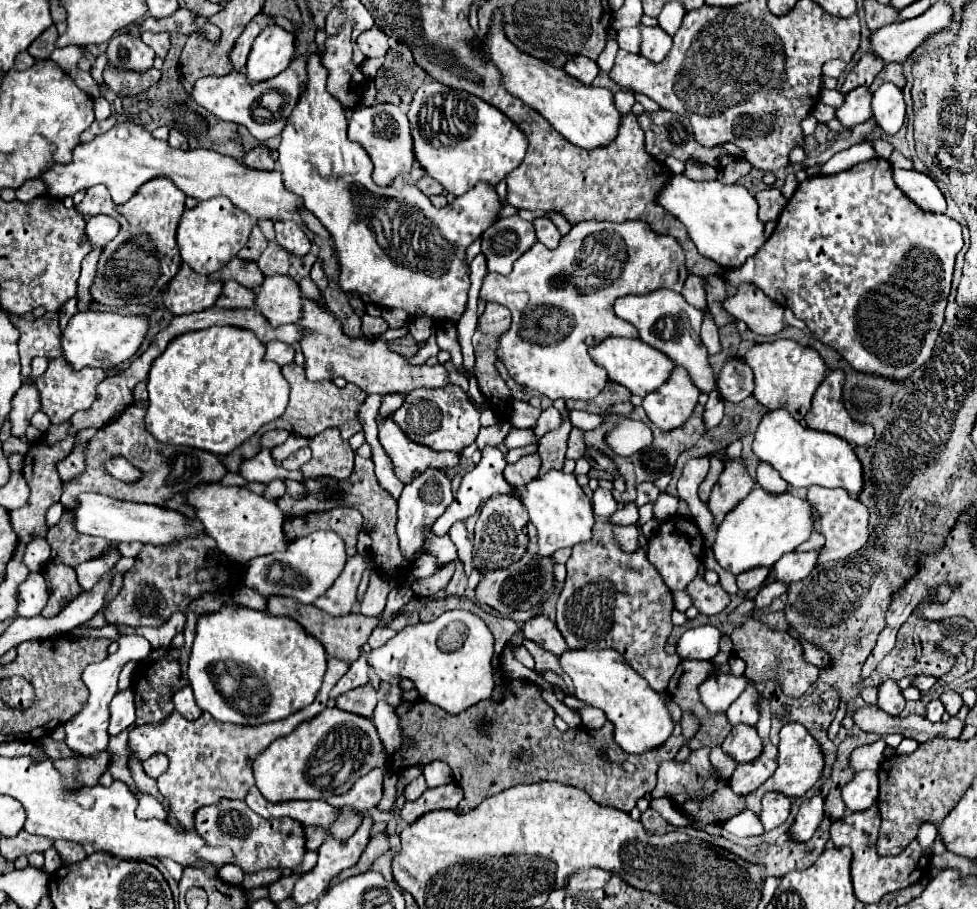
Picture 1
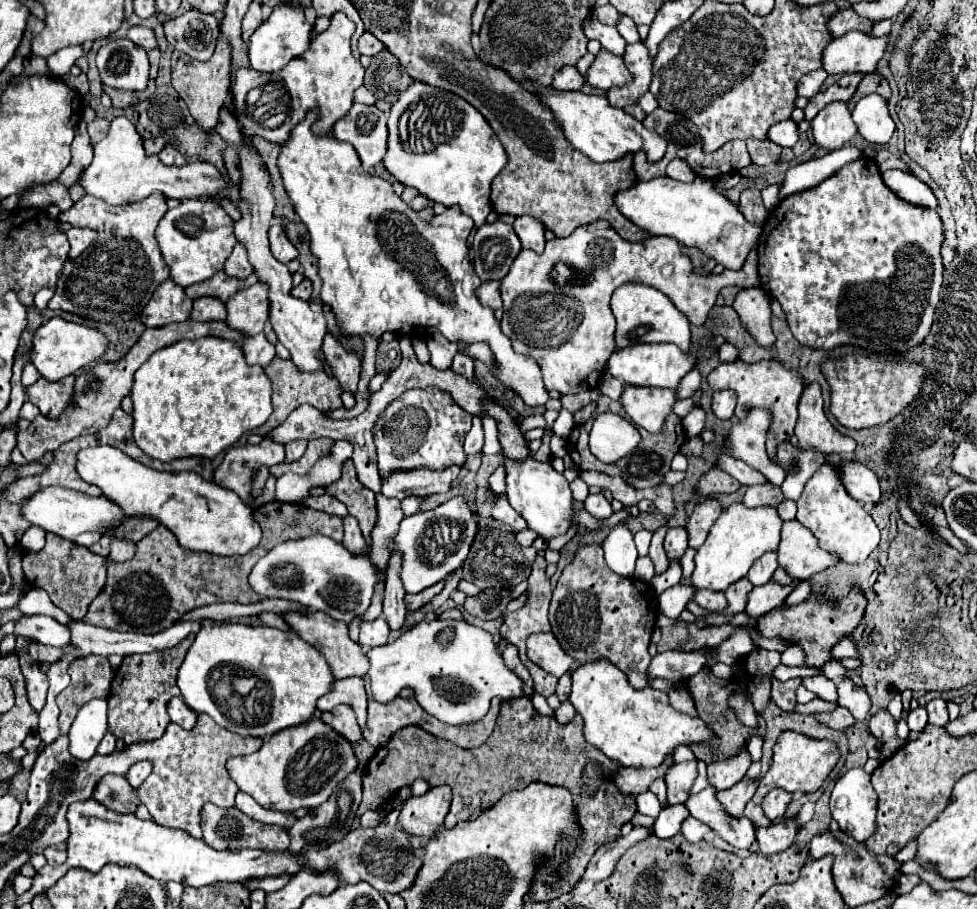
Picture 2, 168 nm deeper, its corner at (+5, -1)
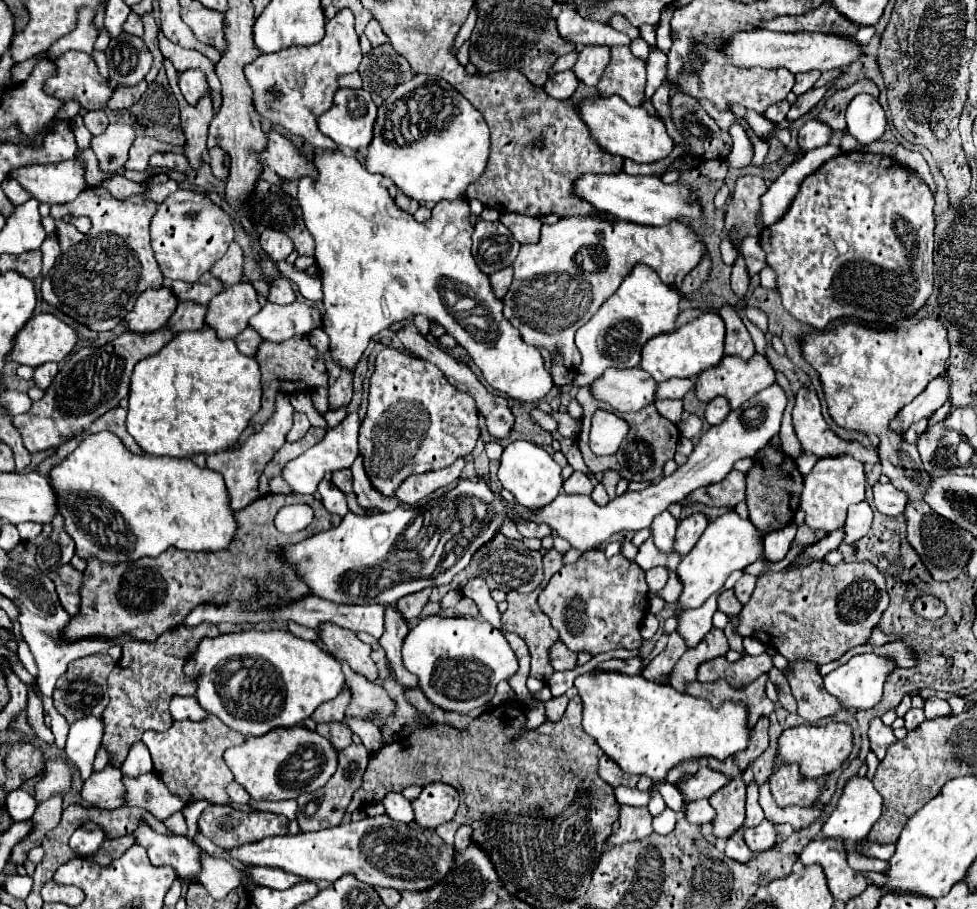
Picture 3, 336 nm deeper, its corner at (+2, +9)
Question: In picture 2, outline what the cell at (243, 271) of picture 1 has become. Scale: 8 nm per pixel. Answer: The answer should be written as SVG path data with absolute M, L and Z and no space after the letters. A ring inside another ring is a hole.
M220 271L208 281L200 281L196 285L186 287L186 293L192 299L212 295L212 297L218 297L222 301L228 301L228 297L232 297L232 293L236 293L238 289L240 289L240 281L236 281L236 277L228 277L224 271Z

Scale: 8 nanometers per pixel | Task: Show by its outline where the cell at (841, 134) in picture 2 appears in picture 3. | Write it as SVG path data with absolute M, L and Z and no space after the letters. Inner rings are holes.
M811 119L799 129L799 149L803 153L807 153L811 149L823 147L823 145L827 145L829 137L831 137L831 129L825 123Z

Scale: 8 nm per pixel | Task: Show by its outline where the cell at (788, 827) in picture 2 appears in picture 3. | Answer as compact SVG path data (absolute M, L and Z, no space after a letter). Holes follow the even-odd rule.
M763 821L761 825L751 827L751 829L743 829L743 841L753 853L771 849L775 839L777 839L777 831L775 831L775 825L769 821Z

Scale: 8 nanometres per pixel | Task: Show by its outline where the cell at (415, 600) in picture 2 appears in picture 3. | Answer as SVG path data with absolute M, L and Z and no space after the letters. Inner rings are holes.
M431 589L417 591L415 595L405 595L403 599L399 599L395 603L395 609L399 609L399 613L403 615L403 619L407 619L407 621L413 619L413 617L419 617L419 613L421 613L423 605L427 603L429 595L431 595Z

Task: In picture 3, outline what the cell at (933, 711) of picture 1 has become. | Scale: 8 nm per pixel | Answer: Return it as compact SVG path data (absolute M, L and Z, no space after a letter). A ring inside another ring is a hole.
M909 709L903 719L905 719L905 729L913 731L915 727L919 727L925 721L925 715L923 715L921 709Z

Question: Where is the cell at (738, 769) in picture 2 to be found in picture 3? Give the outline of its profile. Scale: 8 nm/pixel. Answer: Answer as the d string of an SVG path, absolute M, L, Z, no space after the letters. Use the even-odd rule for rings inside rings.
M701 765L699 771L693 777L689 777L687 781L679 781L677 789L683 791L683 799L685 799L685 805L687 805L687 803L703 799L703 797L709 799L725 783L727 783L725 775L721 775L717 771L711 771L707 765Z

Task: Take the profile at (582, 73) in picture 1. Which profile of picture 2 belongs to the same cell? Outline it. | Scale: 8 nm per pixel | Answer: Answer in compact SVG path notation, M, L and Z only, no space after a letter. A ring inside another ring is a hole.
M564 65L564 69L556 71L556 77L552 81L554 89L564 89L564 91L578 91L584 85L584 77L574 65Z

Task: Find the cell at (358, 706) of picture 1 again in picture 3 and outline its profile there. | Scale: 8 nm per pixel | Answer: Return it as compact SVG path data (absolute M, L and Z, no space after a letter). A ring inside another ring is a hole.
M343 723L317 725L315 731L319 731L319 735L323 735L325 739L329 739L331 745L333 745L337 751L341 751L341 749L345 749L347 745L353 743L353 741L351 741L351 731L349 731Z

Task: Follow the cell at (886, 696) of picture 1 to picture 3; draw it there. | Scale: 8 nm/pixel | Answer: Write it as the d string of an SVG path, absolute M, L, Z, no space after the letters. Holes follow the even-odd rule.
M873 719L869 725L869 741L871 741L871 751L877 755L877 759L881 761L885 757L885 751L891 743L895 743L895 735L893 729L883 725L881 719Z

